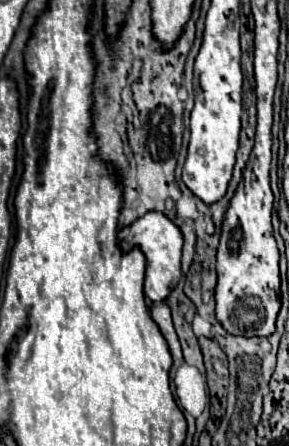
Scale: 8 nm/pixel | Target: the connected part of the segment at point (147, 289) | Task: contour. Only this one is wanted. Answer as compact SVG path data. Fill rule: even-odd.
M150 212L138 218L120 238L122 252L130 252L138 248L146 258L146 280L144 280L144 294L150 302L162 302L170 296L176 284L182 280L180 258L182 258L182 232L176 224L172 224L164 214Z

